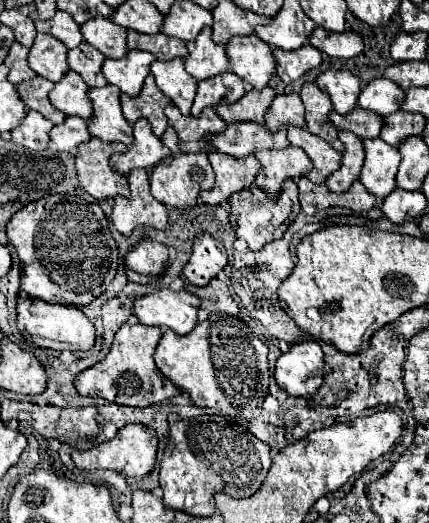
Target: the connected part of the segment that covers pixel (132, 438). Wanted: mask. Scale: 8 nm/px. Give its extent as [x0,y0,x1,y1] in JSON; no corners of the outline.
[72,425,158,479]

